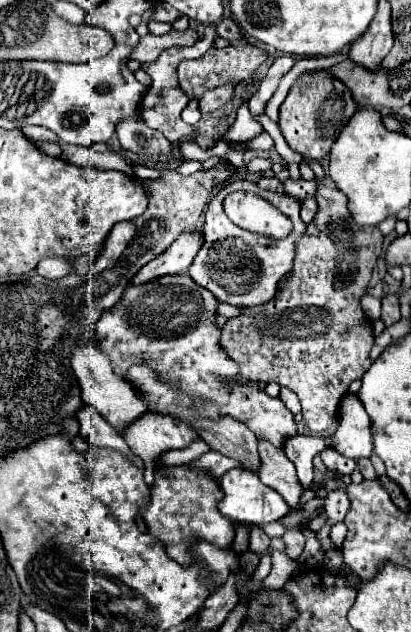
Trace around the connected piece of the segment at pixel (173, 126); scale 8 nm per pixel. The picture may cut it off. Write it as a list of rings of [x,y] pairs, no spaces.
[[[207,28],[207,30],[205,30],[205,36],[199,38],[193,46],[187,46],[187,48],[185,48],[185,46],[183,46],[183,48],[171,46],[171,48],[167,48],[167,50],[163,50],[163,54],[161,54],[155,62],[143,64],[143,70],[153,78],[153,84],[151,84],[149,92],[145,94],[145,98],[143,98],[141,116],[145,118],[147,126],[151,126],[151,128],[163,132],[171,142],[187,140],[187,138],[191,136],[191,132],[193,132],[193,128],[181,120],[181,110],[183,110],[185,104],[187,104],[187,96],[183,94],[183,90],[181,90],[181,86],[179,86],[179,82],[177,82],[177,78],[175,78],[177,66],[179,66],[179,62],[181,62],[183,58],[197,58],[197,56],[205,54],[205,52],[213,46],[215,38],[217,38],[217,32],[215,32],[213,28]]]

